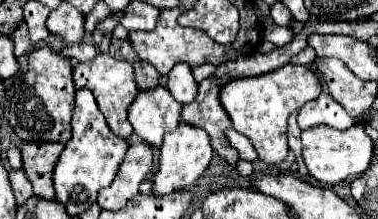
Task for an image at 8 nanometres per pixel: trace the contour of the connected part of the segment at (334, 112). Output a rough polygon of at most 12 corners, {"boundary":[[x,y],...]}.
{"boundary":[[311,63],[323,93],[299,109],[301,129],[329,125],[347,129],[357,121],[327,91],[327,81]]}

